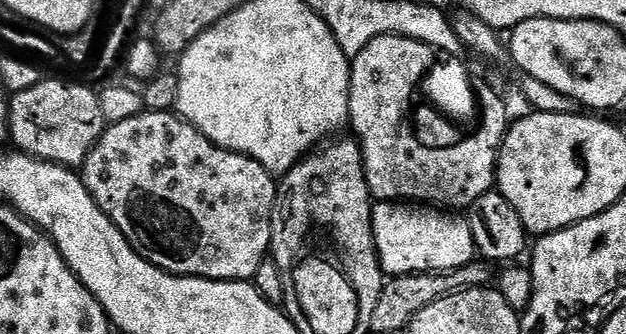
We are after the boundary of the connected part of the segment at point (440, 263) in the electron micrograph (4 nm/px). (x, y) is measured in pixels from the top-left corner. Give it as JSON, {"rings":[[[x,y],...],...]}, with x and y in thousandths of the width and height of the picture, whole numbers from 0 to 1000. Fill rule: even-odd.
{"rings":[[[604,602],[596,611],[594,698],[604,749],[604,790],[618,826],[671,823],[676,817],[711,817],[727,811],[759,784],[760,743],[754,686],[736,641],[720,638],[692,614],[669,614],[653,602]]]}

